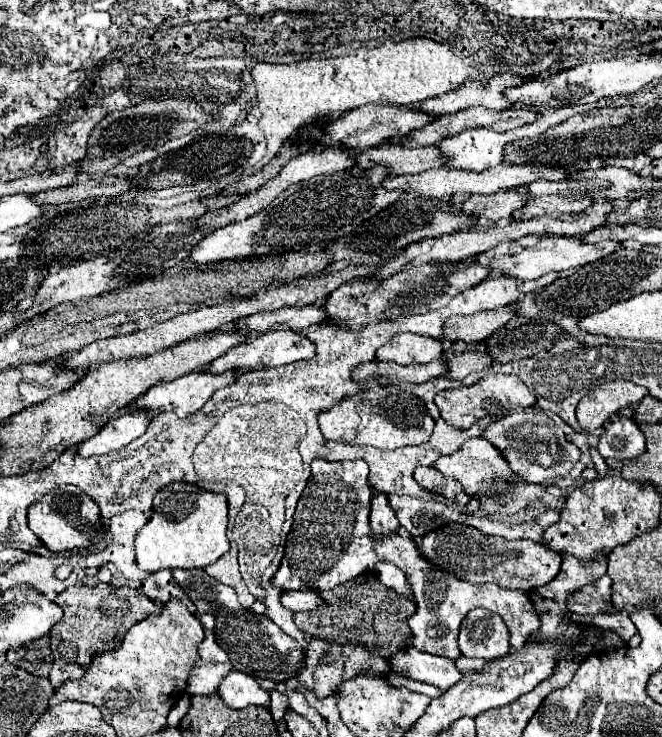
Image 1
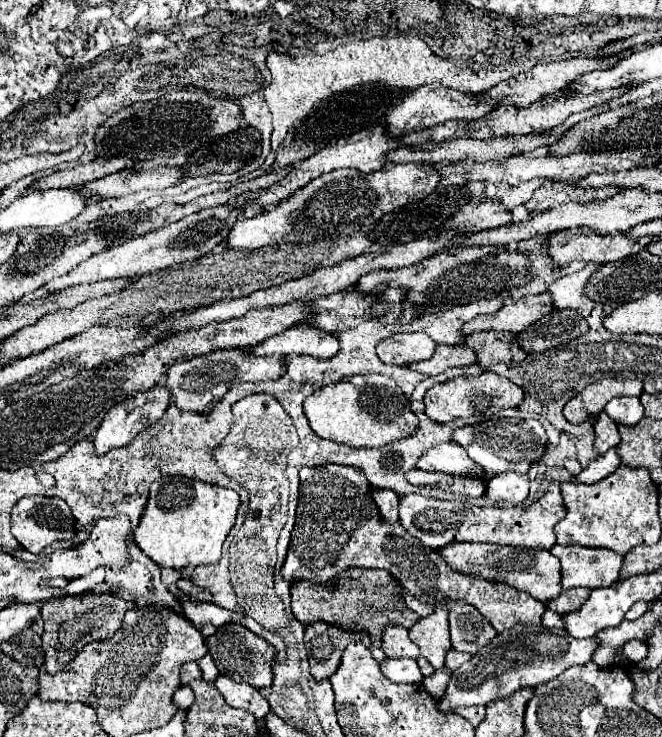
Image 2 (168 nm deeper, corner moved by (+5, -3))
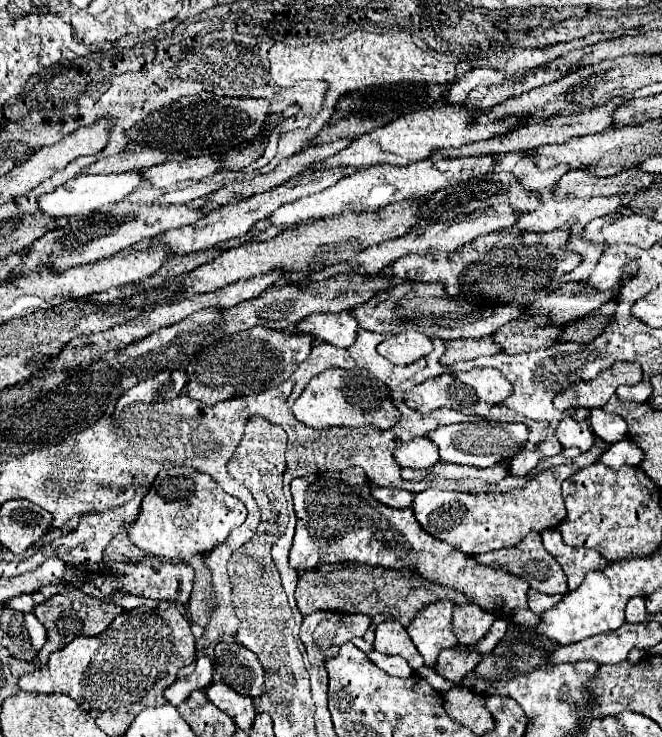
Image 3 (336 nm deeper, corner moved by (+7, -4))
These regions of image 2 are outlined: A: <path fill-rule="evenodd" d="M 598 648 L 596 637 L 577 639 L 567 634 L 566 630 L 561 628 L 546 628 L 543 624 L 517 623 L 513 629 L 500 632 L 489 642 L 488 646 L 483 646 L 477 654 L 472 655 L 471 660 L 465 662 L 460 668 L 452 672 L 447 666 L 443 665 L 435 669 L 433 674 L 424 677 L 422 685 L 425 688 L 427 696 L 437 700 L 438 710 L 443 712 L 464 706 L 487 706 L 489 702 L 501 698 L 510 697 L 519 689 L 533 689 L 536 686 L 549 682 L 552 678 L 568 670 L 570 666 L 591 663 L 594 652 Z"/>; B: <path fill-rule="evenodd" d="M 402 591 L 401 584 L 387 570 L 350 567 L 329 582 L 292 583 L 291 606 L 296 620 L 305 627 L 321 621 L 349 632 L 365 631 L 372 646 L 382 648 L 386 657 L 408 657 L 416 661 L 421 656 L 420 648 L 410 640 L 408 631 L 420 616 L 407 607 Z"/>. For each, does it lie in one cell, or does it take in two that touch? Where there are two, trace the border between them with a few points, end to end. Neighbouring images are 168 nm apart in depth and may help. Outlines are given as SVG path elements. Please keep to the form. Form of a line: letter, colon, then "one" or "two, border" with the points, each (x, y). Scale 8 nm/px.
A: two, border (453, 672), (450, 675), (446, 689), (437, 700)
B: two, border (408, 630), (400, 624), (393, 623), (388, 625), (381, 634), (380, 646)

